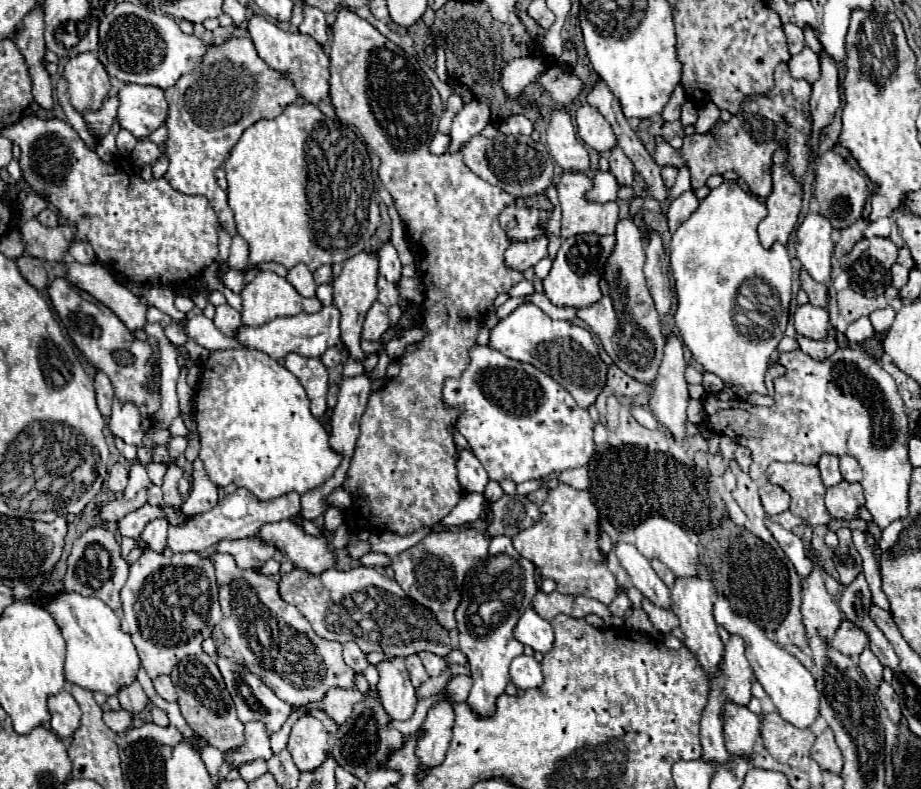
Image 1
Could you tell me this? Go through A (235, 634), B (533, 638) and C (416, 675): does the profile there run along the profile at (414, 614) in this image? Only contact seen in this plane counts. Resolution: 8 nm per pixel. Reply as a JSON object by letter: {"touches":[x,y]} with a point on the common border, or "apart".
{"A":{"touches":[305,617]},"B":"apart","C":{"touches":[408,655]}}

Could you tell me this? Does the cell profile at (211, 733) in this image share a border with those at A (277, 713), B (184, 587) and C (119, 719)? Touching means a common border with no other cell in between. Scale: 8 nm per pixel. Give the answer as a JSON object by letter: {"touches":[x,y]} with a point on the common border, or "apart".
{"A":{"touches":[228,691]},"B":{"touches":[185,657]},"C":"apart"}

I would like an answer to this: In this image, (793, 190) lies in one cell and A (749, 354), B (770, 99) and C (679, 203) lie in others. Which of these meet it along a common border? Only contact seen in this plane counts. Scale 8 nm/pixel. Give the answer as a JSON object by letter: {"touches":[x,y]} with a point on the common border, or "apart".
{"A":{"touches":[758,234]},"B":{"touches":[786,167]},"C":"apart"}

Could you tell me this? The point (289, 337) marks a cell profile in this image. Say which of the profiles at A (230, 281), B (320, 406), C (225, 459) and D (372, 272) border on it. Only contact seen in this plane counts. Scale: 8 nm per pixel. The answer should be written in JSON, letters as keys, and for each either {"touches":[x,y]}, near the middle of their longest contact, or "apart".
{"A":"apart","B":{"touches":[302,355]},"C":{"touches":[261,351]},"D":{"touches":[339,322]}}

